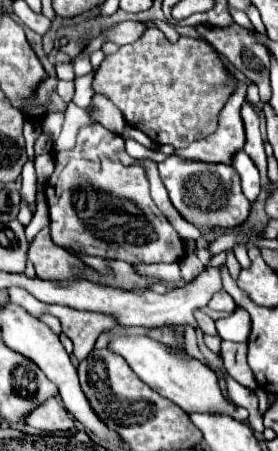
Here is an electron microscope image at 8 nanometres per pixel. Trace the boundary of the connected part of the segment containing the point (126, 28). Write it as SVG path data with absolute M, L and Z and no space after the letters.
M123 21L123 23L103 31L103 35L117 45L127 45L127 43L133 43L135 39L139 39L143 31L145 31L145 25L141 25L137 21Z

